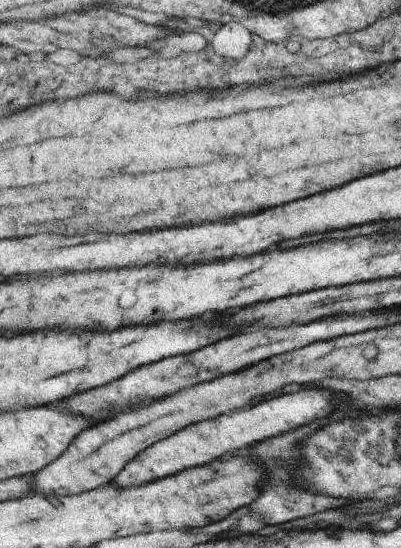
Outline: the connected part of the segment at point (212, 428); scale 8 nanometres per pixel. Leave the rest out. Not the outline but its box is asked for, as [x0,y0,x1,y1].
[114,387,334,485]

